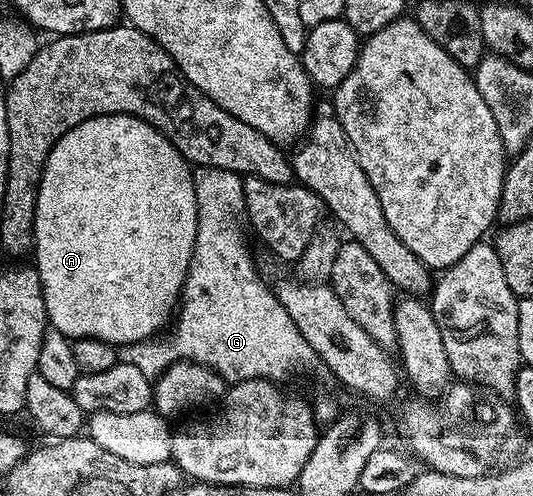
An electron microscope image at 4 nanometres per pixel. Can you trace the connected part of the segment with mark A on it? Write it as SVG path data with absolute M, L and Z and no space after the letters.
M98 115L89 121L81 121L69 133L53 145L41 173L41 185L37 189L37 217L35 218L35 249L33 266L40 273L47 322L54 330L74 341L85 337L97 337L116 345L142 343L150 339L163 326L168 326L176 310L183 282L191 264L197 241L197 193L192 164L161 134L154 125L135 115Z

